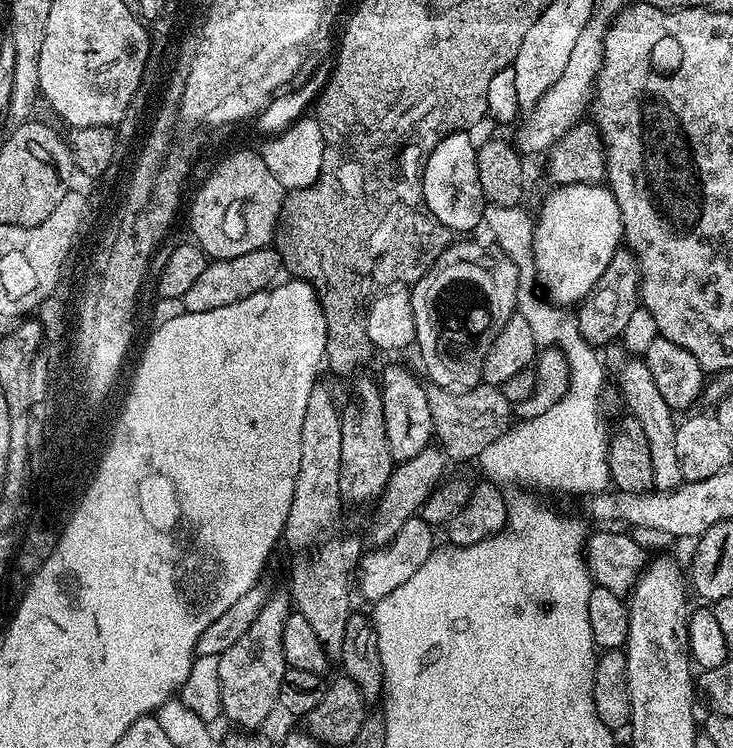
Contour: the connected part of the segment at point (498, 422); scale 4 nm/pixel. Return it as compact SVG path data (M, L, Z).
M432 386L427 393L435 439L449 457L457 456L460 460L483 457L486 446L502 438L514 423L514 406L499 387L477 386L465 392L447 392L445 388Z

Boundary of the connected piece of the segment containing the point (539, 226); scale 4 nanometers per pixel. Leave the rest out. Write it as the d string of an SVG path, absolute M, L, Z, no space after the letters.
M603 183L562 184L551 190L534 220L536 279L547 299L576 306L587 298L610 258L621 249L622 214L614 194Z

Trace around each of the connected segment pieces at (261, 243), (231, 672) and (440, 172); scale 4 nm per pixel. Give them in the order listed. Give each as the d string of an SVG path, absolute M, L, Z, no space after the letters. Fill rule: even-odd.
M259 151L232 152L208 177L192 200L192 232L195 243L200 245L205 256L212 260L237 258L252 250L269 247L276 234L276 223L280 221L280 208L284 204L286 189L270 174Z
M269 595L264 608L258 610L258 618L254 618L246 629L246 634L221 654L218 662L218 686L222 686L222 706L220 707L223 719L229 720L232 726L241 730L260 730L268 720L268 715L278 708L278 686L282 686L282 674L288 668L286 658L282 654L282 630L286 630L286 618L290 615L290 600L287 595Z
M455 132L442 138L424 163L422 183L426 206L453 234L472 234L476 227L481 227L486 211L482 182L478 182L477 145L472 144L470 137L468 132Z

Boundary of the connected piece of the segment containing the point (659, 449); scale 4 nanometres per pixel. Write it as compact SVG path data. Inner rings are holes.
M620 346L605 347L602 356L611 367L612 364L616 367L616 384L620 387L620 396L624 399L625 406L628 407L625 408L627 415L642 422L646 442L650 442L650 466L654 470L652 488L662 492L671 492L673 488L678 488L685 483L682 466L678 466L678 449L674 447L678 423L677 417L672 417L675 416L674 410L666 406L666 398L662 398L662 393L658 391L654 377L650 375L650 370L644 365L643 359L626 354Z

